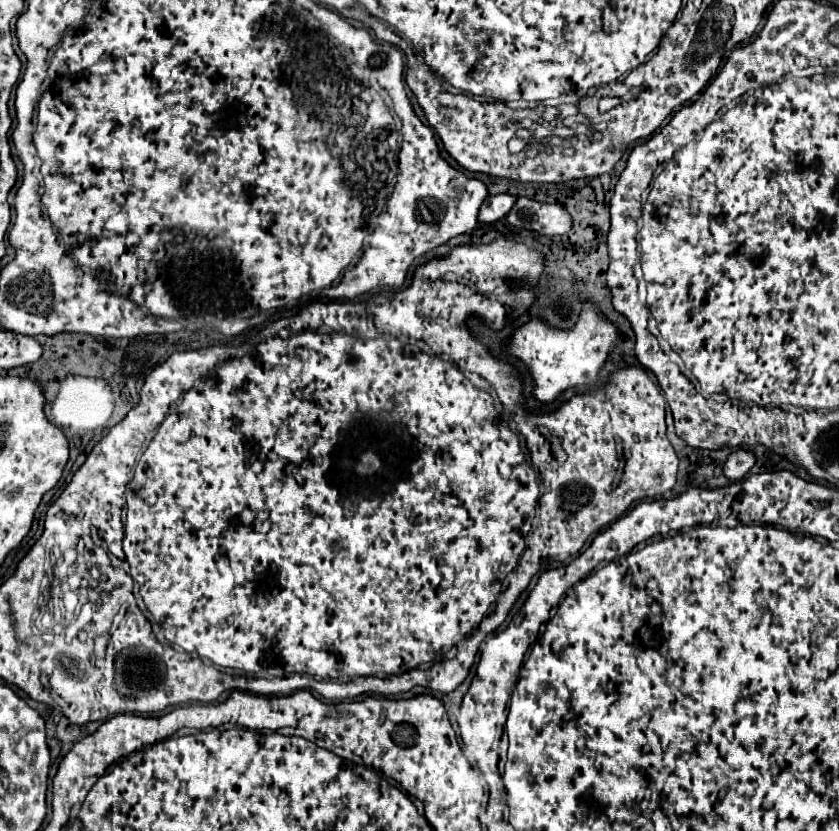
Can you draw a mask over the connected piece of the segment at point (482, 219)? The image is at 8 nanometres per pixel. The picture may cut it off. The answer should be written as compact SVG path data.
M487 195L479 209L479 223L495 223L507 215L507 211L515 205L517 197L513 195Z

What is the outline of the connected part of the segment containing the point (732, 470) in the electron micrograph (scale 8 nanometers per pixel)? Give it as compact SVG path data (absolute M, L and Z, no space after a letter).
M739 449L739 451L733 451L729 455L723 471L725 471L725 475L727 475L729 481L741 481L747 475L747 471L753 467L753 463L755 463L753 453Z

